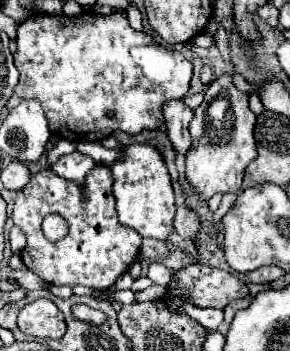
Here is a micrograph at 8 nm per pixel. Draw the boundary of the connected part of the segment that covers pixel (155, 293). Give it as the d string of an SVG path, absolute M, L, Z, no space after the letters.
M154 285L154 287L148 287L146 291L138 291L138 293L136 293L136 301L138 301L138 303L144 303L144 301L156 301L156 299L160 299L164 293L166 293L166 287Z

